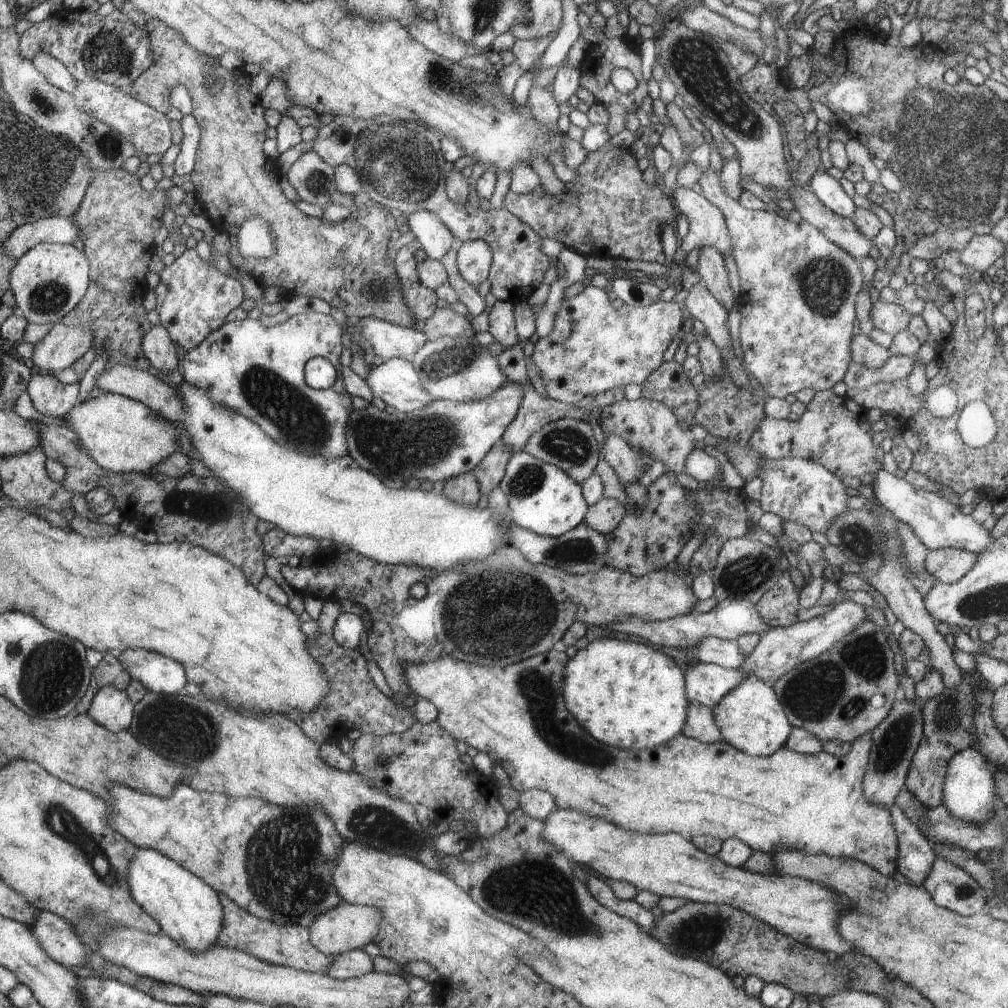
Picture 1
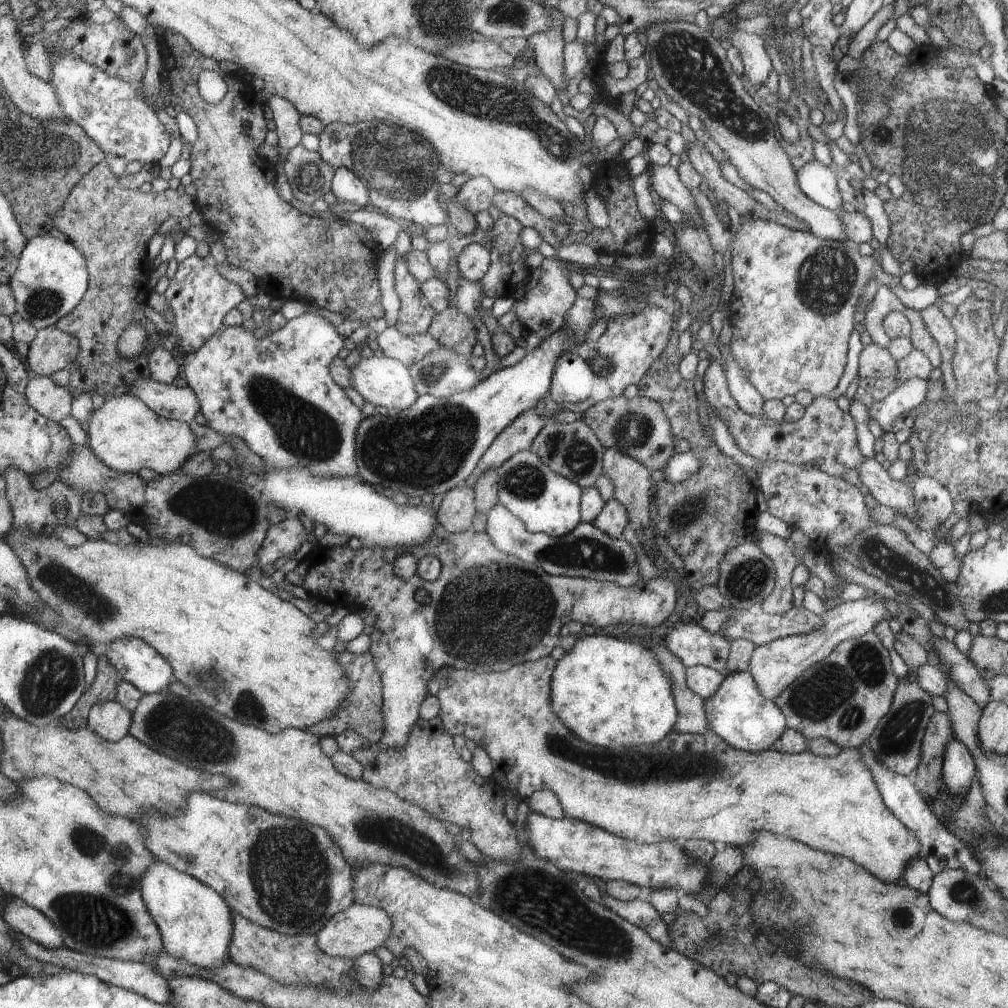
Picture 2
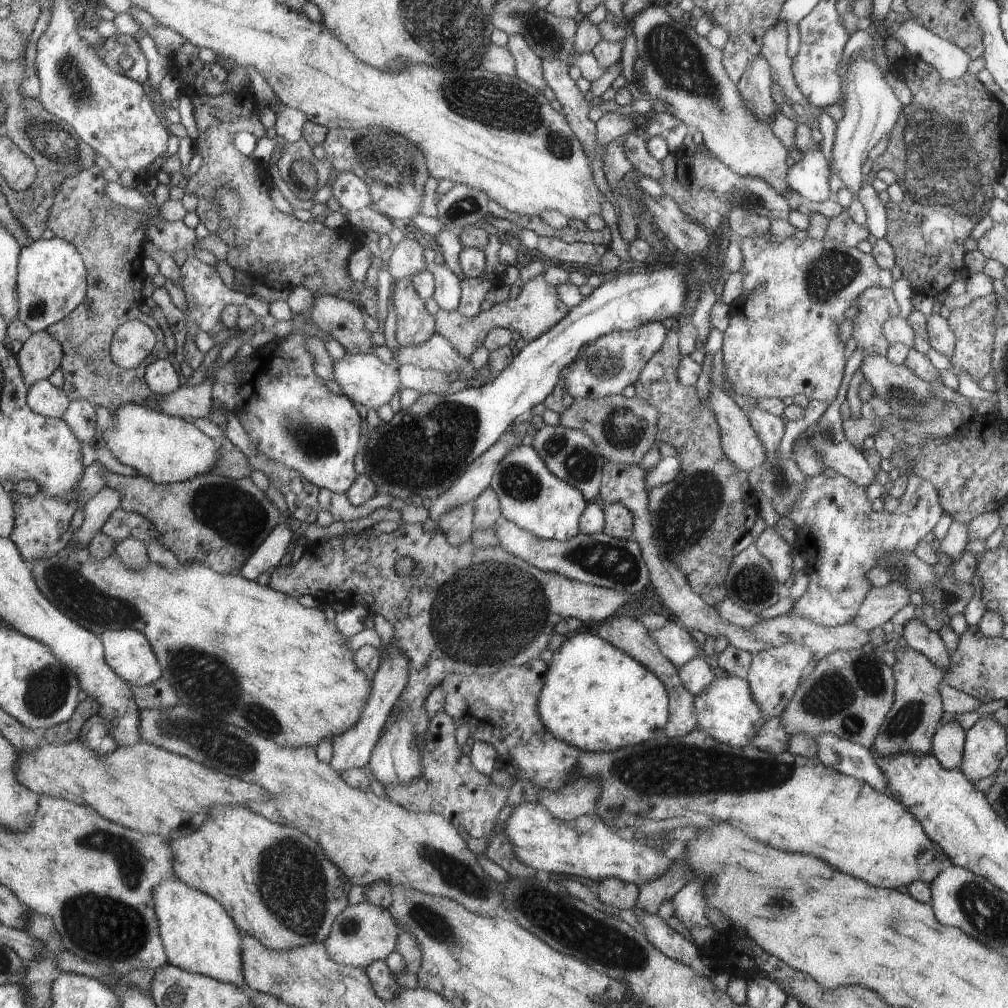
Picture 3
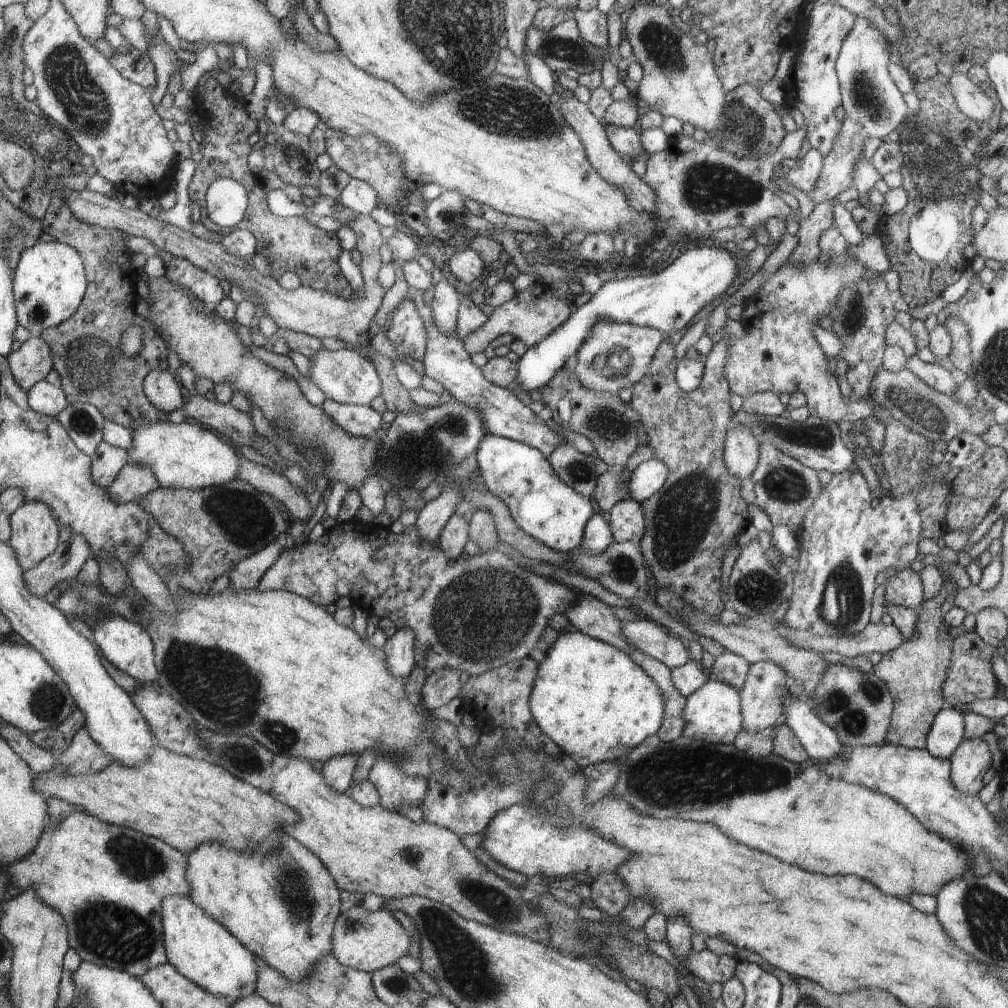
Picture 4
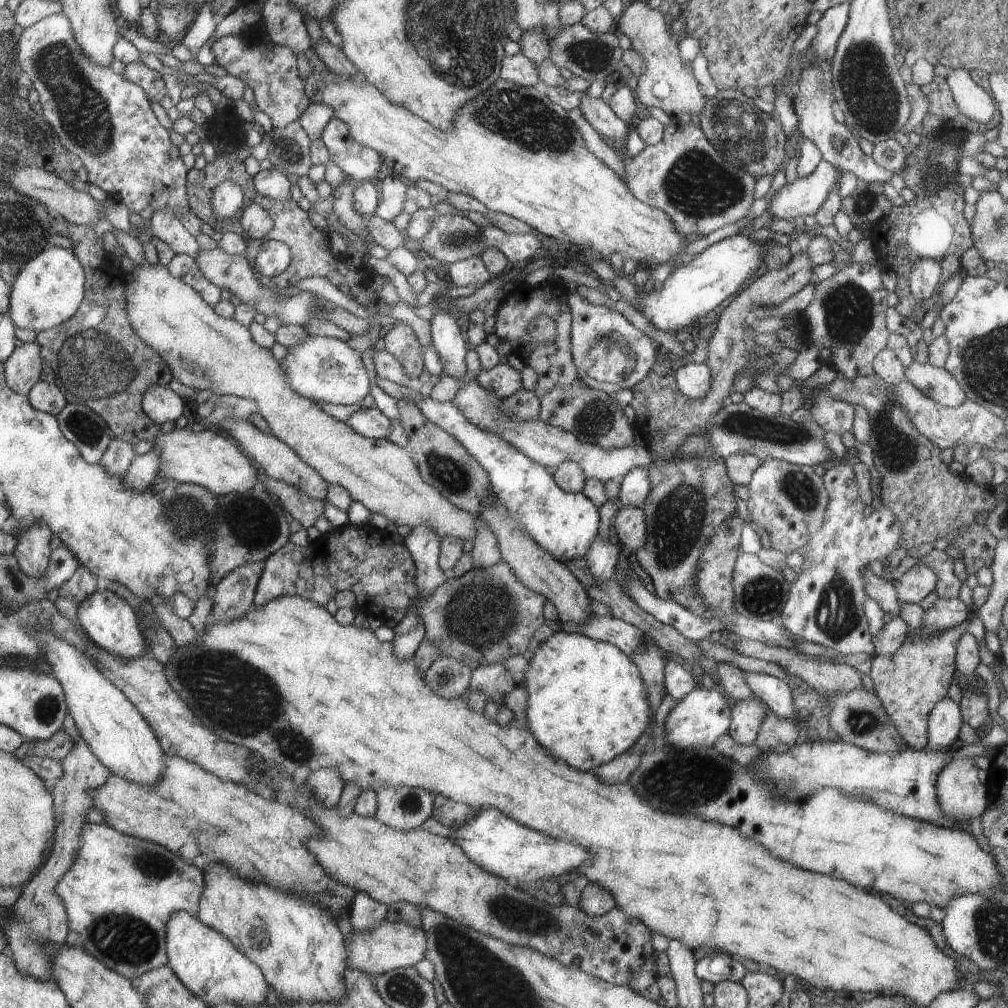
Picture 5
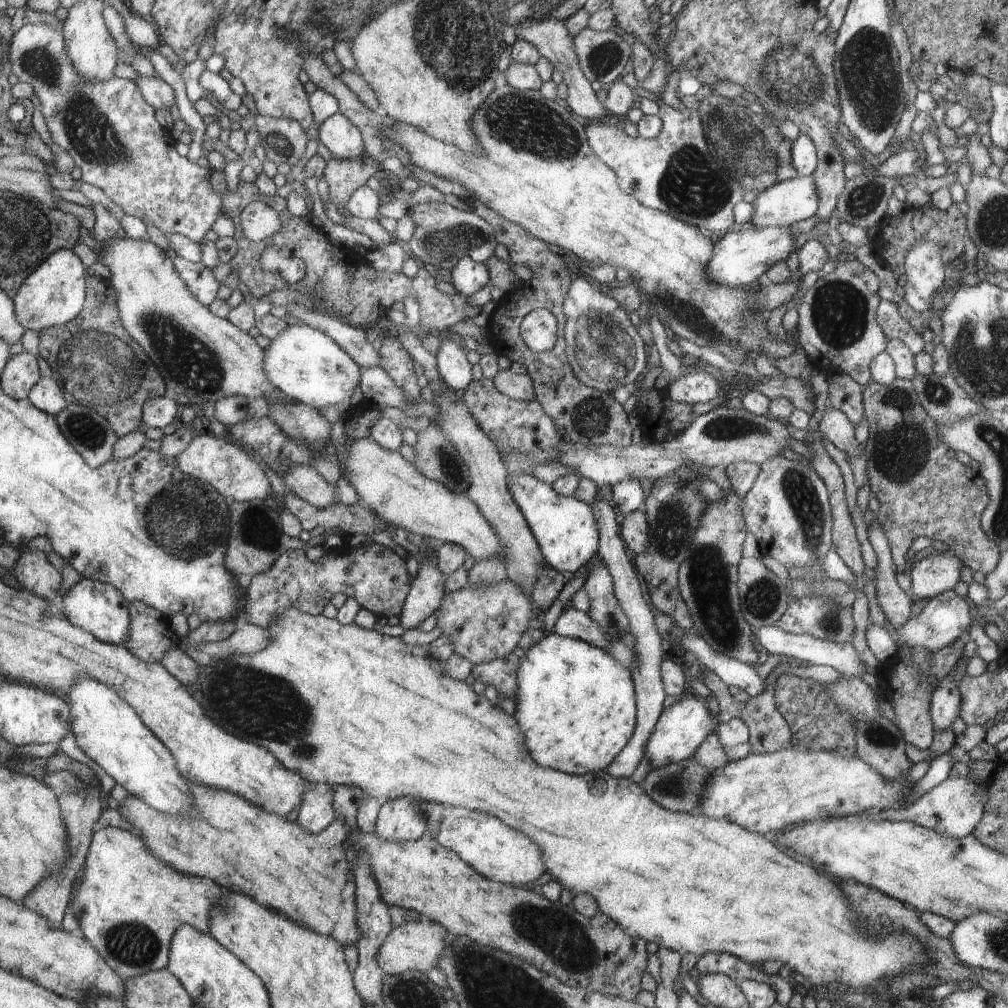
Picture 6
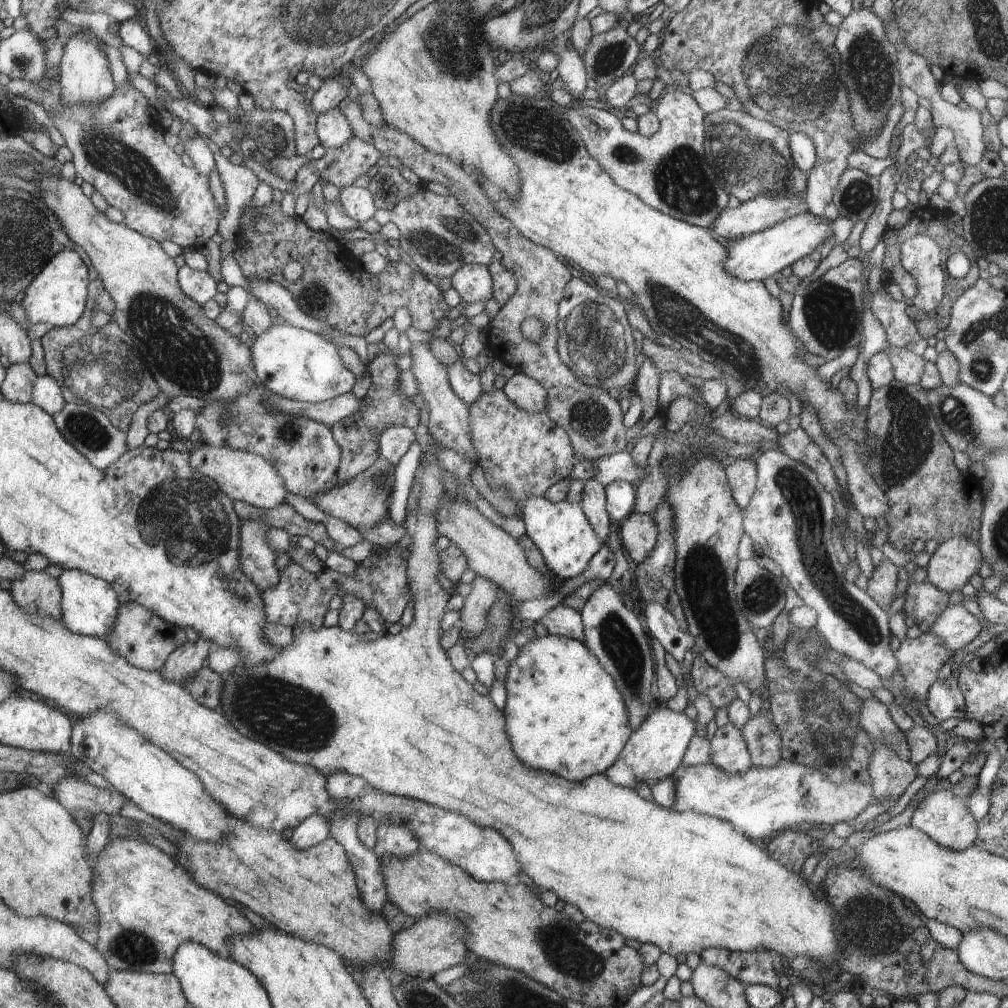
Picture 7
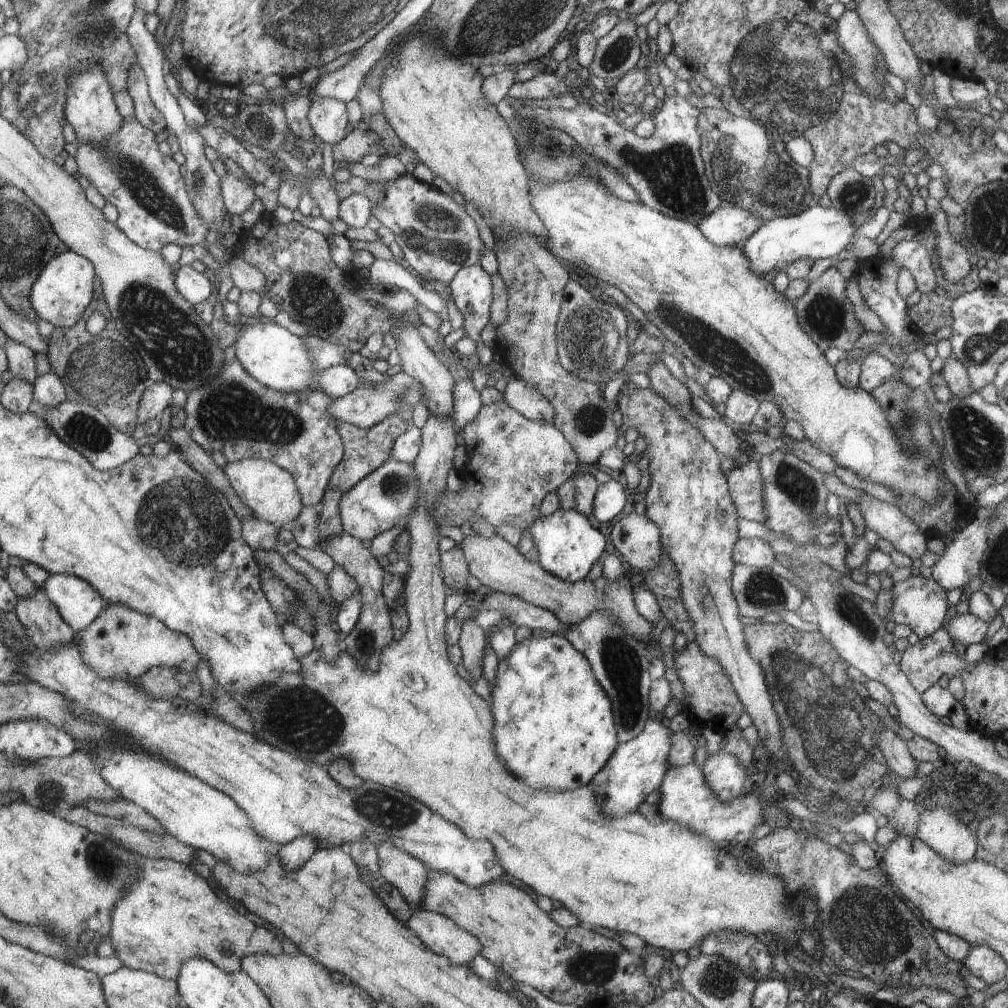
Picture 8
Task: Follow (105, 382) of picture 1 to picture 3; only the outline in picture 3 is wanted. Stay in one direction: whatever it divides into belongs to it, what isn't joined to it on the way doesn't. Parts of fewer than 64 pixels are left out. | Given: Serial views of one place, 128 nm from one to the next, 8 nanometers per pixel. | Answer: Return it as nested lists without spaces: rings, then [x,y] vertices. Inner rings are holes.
[[[209,376],[200,385],[182,385],[170,394],[156,395],[158,410],[173,417],[209,418],[213,411],[213,384],[214,378]]]

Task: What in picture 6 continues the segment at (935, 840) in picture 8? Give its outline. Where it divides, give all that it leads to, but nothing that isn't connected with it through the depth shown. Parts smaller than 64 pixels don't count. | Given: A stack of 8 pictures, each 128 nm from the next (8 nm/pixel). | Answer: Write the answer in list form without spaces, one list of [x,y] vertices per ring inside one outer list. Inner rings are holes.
[[[953,773],[947,780],[932,788],[917,802],[900,810],[892,810],[890,808],[890,820],[906,820],[920,824],[925,828],[936,830],[936,832],[945,833],[946,836],[954,836],[954,838],[964,838],[969,836],[982,820],[984,816],[984,803],[980,800],[977,792],[978,785],[972,784],[968,777],[960,778]]]

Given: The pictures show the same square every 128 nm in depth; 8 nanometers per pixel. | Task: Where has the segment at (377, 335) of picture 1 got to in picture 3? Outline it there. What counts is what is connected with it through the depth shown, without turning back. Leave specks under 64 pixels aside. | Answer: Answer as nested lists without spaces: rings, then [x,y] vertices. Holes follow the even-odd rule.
[[[434,333],[424,344],[417,347],[399,346],[395,360],[398,367],[411,364],[419,369],[432,369],[447,375],[459,372],[458,379],[466,382],[478,378],[478,370],[469,358],[462,356],[449,340],[438,333]]]

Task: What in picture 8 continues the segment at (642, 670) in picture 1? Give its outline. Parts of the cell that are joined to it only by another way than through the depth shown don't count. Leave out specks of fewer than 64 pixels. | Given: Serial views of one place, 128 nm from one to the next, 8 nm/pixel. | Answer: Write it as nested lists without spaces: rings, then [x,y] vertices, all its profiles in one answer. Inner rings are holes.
[[[532,636],[518,642],[506,658],[498,662],[496,686],[490,700],[496,718],[494,730],[498,728],[498,732],[494,732],[494,736],[498,736],[498,756],[510,764],[510,772],[514,772],[514,776],[522,776],[524,784],[530,784],[532,788],[576,790],[585,787],[609,763],[621,742],[613,701],[602,688],[585,654],[578,652],[564,636]]]

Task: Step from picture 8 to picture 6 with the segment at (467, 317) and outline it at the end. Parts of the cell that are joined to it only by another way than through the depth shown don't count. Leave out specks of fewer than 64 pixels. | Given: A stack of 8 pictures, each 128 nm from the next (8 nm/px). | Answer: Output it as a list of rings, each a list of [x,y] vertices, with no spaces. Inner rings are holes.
[[[469,257],[463,258],[452,269],[452,285],[460,294],[471,296],[490,283],[485,264],[473,262]]]

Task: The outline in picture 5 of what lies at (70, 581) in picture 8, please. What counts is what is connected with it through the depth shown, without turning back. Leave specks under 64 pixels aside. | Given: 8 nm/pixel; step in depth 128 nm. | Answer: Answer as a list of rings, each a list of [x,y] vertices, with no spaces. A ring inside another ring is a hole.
[[[101,586],[91,596],[87,596],[79,606],[77,612],[79,626],[93,643],[123,659],[148,656],[146,640],[143,636],[142,626],[139,624],[136,609],[124,597],[121,597],[117,592],[106,589],[106,586]]]

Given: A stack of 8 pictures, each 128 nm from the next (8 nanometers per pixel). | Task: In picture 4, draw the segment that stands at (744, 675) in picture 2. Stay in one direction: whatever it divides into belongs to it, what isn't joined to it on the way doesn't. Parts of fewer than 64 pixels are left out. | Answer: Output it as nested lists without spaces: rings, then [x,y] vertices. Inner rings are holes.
[[[710,677],[706,684],[686,697],[682,716],[685,720],[682,736],[704,740],[708,744],[732,744],[736,735],[744,728],[740,690]]]

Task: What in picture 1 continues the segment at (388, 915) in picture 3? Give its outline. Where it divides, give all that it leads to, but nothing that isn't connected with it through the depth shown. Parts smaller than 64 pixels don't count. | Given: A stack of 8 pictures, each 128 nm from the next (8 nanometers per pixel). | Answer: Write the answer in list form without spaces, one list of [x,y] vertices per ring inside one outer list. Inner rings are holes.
[[[342,901],[337,907],[323,912],[314,919],[309,926],[312,943],[327,955],[341,955],[342,953],[362,949],[373,942],[380,931],[381,911],[368,905],[351,905]]]

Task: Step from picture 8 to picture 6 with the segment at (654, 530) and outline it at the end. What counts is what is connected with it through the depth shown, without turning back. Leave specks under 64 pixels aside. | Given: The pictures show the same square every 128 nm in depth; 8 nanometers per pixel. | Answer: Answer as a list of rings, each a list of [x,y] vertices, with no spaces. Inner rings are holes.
[[[641,509],[630,512],[619,525],[619,536],[628,550],[634,554],[643,554],[650,544],[648,536],[648,520]]]

